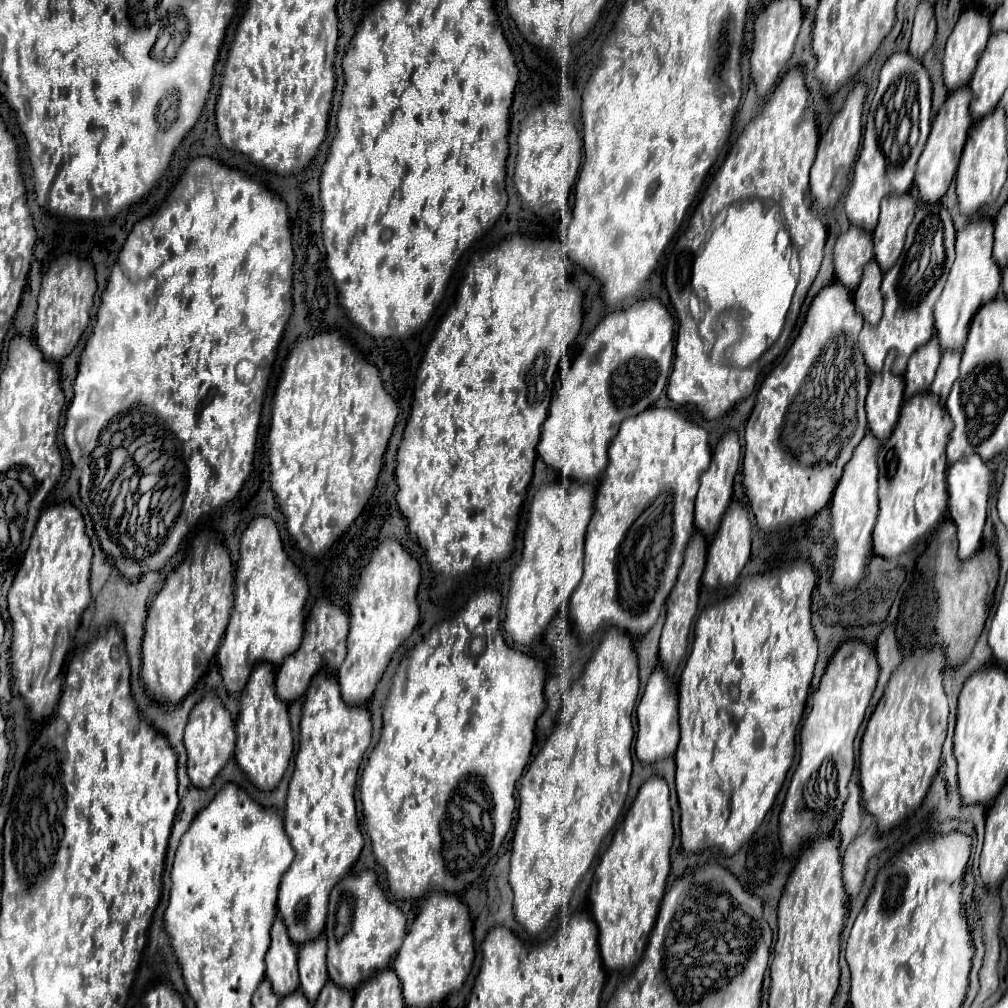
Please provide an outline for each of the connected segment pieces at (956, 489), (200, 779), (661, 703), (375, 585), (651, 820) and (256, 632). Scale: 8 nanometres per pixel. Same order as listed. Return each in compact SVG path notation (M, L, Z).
M969 455L947 469L947 489L949 489L949 515L957 525L959 559L971 557L981 545L981 533L985 525L987 499L989 499L989 469L979 455Z
M207 693L191 711L185 727L185 749L187 749L187 773L195 787L209 787L217 773L223 769L235 749L235 721L223 707L215 693Z
M655 667L651 673L645 693L641 697L641 703L637 705L637 741L635 741L635 753L643 763L653 763L663 757L675 755L677 743L679 743L679 715L677 715L677 693L669 685L667 675L663 667Z
M385 539L363 567L355 595L349 603L349 637L347 657L337 671L341 697L349 705L365 705L389 665L395 649L413 633L419 623L417 593L421 571L415 557L397 541Z
M653 775L647 779L639 793L627 811L623 823L617 827L611 845L601 855L599 865L595 867L589 901L591 901L591 913L599 929L599 951L603 965L607 969L623 969L629 965L639 963L643 955L643 947L647 943L647 937L655 925L659 903L665 893L667 877L669 877L669 851L673 845L673 821L671 821L671 805L669 805L669 789L663 777Z
M259 515L241 535L241 559L235 571L235 605L225 631L225 637L217 651L223 683L231 695L241 693L253 665L269 661L281 665L281 661L297 651L303 625L305 625L305 599L309 593L305 575L287 557L279 529L271 517Z

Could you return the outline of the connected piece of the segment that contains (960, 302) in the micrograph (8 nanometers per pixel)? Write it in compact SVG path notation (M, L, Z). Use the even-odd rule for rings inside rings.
M977 219L967 223L961 231L957 231L957 241L955 241L955 261L951 265L947 283L943 287L941 297L935 303L935 329L939 337L939 345L943 351L947 349L961 349L967 339L969 323L977 309L985 303L989 303L1001 283L1001 273L997 263L991 257L991 247L993 247L993 221L991 219Z

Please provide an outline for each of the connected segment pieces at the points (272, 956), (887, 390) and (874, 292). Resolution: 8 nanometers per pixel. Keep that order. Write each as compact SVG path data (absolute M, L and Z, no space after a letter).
M277 917L271 927L271 945L267 951L265 965L265 977L271 981L273 991L279 997L285 997L299 987L297 945L293 945L293 941L289 939L285 923L281 923L281 917Z
M889 363L881 373L873 375L869 381L869 393L865 401L869 431L885 443L899 419L899 409L903 403L905 383L903 377L893 375Z
M869 261L865 265L863 279L853 293L857 311L863 315L865 323L871 323L871 325L877 325L883 313L883 297L879 291L881 277L883 277L883 271L879 269L879 265L875 261Z

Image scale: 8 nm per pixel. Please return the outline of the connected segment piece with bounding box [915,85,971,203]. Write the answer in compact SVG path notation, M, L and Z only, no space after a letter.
M963 85L955 91L951 91L943 103L943 107L939 109L939 113L935 115L933 123L931 123L931 133L927 139L927 145L919 157L917 163L917 173L915 173L915 185L919 189L919 197L923 203L937 203L949 189L957 165L959 165L959 157L967 139L967 131L971 125L971 113L969 113L969 103L971 103L971 95L969 95L969 87Z

